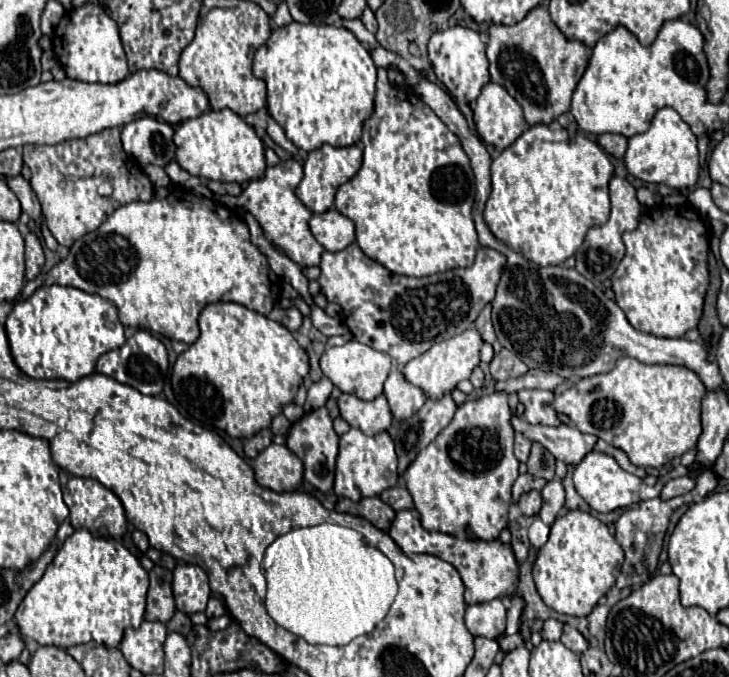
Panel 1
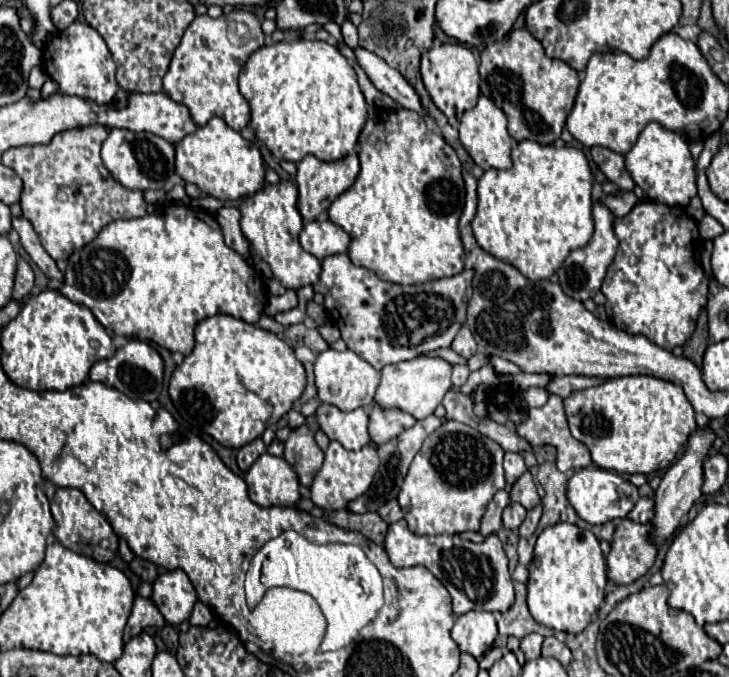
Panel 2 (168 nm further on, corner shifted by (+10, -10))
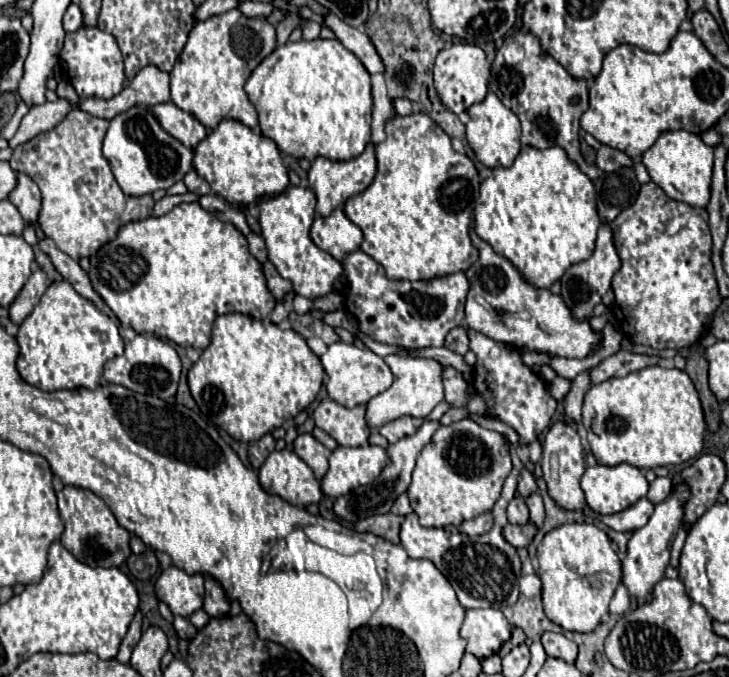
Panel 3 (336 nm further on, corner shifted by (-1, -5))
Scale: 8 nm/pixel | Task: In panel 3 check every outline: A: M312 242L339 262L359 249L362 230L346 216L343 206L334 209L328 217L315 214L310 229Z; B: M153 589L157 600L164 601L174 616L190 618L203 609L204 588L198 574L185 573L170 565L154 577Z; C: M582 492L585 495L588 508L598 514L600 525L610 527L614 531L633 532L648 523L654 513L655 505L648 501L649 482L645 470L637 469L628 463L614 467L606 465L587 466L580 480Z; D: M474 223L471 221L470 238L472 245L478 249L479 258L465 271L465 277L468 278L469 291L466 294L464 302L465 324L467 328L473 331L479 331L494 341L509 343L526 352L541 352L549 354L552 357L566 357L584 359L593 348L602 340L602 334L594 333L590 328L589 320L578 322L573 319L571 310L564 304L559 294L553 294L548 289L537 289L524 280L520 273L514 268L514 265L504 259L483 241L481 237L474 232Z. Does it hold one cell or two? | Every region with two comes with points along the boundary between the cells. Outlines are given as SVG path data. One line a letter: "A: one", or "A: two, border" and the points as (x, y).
A: one
B: one
C: two, border (644, 497), (642, 496), (618, 512), (598, 515)
D: one

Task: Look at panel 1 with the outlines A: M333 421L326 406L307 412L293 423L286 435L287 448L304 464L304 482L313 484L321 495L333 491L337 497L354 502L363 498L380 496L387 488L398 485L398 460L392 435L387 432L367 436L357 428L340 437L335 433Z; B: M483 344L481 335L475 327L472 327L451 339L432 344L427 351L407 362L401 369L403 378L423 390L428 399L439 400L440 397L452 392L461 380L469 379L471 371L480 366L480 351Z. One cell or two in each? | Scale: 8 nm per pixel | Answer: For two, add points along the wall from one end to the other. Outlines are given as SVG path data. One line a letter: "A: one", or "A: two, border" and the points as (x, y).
A: two, border (339, 437), (335, 463), (332, 489)
B: one

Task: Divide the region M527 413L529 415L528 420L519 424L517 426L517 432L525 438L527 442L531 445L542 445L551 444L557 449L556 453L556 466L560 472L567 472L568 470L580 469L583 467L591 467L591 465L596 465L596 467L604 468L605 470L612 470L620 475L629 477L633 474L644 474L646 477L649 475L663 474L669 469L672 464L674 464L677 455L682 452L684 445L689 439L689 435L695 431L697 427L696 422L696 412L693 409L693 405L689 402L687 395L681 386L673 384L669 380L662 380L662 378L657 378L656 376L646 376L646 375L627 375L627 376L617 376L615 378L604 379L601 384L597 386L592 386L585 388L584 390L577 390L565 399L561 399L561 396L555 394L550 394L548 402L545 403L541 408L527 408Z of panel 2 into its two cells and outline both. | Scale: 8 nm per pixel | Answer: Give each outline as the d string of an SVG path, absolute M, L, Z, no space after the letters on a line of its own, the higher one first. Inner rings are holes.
M627 375L604 379L604 381L601 382L601 384L597 384L597 386L585 388L584 390L577 390L572 394L569 394L569 396L563 399L563 406L568 427L573 438L579 440L579 442L585 444L585 446L589 448L594 465L596 465L596 467L604 468L605 470L612 470L613 472L617 472L620 475L627 477L633 474L644 474L647 477L652 474L663 474L663 472L666 472L666 470L674 464L677 455L682 452L684 445L687 443L687 439L689 439L689 435L698 428L695 423L695 409L693 409L693 405L689 402L687 395L681 386L673 384L673 382L669 380L662 380L662 378L657 378L656 376Z
M550 394L548 402L541 406L541 408L530 407L526 411L529 415L528 420L517 426L517 432L527 442L530 442L531 445L551 444L555 446L557 449L556 466L560 472L564 473L568 470L573 470L573 468L580 469L594 465L589 448L573 438L569 430L561 396Z

